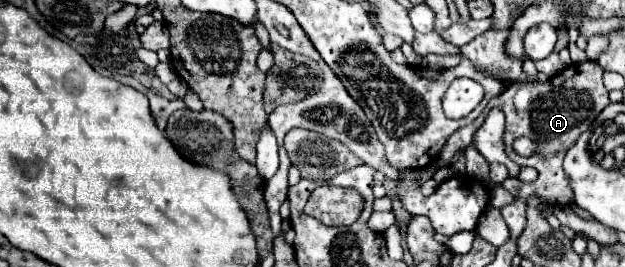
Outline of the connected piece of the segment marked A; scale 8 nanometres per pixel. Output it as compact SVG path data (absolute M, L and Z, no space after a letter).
M585 61L581 65L571 65L563 73L551 77L545 83L539 81L517 81L513 83L503 95L496 96L488 102L486 109L471 124L461 127L447 139L447 143L441 149L441 159L451 159L457 151L473 145L474 134L483 124L484 119L491 109L499 107L505 113L505 153L515 163L523 163L513 149L511 143L517 137L535 137L537 143L541 143L541 151L527 159L527 167L537 169L539 177L535 183L521 183L519 179L505 179L503 187L515 197L515 199L529 199L531 195L543 197L553 205L567 205L573 203L573 189L569 185L569 177L563 171L563 157L565 153L575 145L581 133L585 133L595 117L609 105L609 93L603 85L603 69L595 61Z

